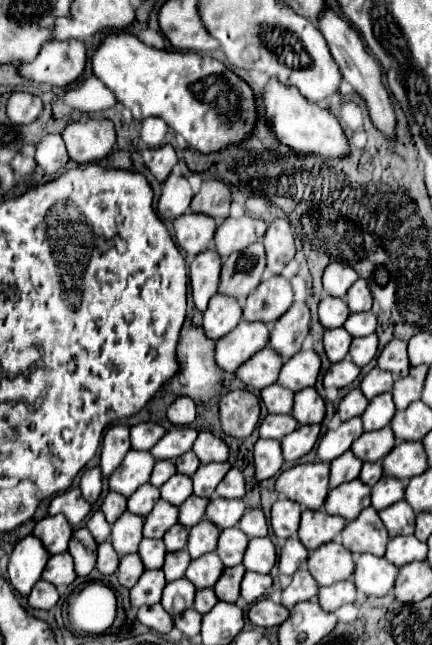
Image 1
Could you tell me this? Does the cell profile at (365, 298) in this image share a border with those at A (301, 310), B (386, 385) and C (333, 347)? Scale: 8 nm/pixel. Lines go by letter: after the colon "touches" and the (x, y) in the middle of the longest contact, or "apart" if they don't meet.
A: apart
B: apart
C: apart

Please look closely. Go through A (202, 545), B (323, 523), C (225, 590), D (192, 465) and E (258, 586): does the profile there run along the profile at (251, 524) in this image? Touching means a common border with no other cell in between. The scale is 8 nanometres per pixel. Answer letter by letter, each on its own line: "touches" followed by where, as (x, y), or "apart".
A: apart
B: apart
C: apart
D: apart
E: apart

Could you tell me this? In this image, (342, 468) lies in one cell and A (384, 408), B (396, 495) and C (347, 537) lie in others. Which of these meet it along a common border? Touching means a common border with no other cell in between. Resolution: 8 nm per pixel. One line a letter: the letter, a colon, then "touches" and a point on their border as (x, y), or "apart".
A: apart
B: apart
C: apart

